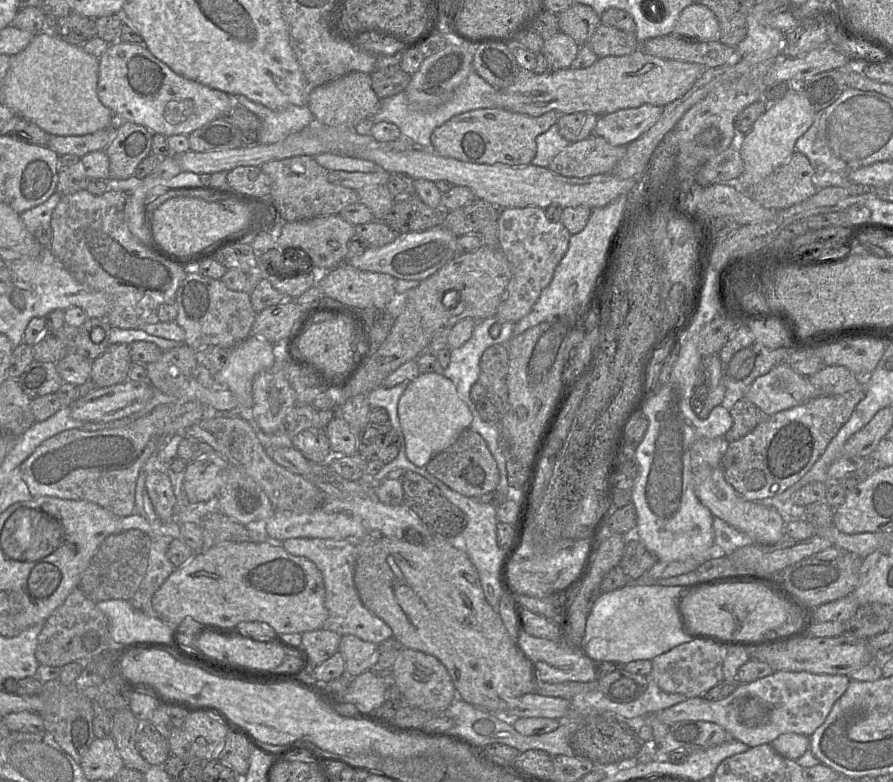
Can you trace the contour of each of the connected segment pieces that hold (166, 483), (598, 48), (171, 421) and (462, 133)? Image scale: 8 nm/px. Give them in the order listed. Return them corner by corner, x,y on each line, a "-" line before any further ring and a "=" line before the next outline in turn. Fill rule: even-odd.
155,468
146,478
145,491
159,519
164,523
169,522
176,506
176,498
169,476
161,468
=
600,23
586,45
598,58
623,56
639,48
636,33
626,32
=
176,401
156,407
147,415
135,418
117,428
97,431
68,429
43,441
26,458
21,466
21,476
32,497
51,496
69,500
90,501
122,518
135,512
136,481
142,468
155,456
174,435
185,436
185,431
207,413
207,407
199,401
=
477,109
452,117
437,127
431,142
435,152
464,162
526,166
537,153
537,137
557,124
562,113
549,111
541,116
528,116
504,109

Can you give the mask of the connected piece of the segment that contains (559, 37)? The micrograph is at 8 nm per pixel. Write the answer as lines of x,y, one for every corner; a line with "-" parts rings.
560,31
544,40
541,53
553,70
560,70
571,66
578,54
579,47
570,36

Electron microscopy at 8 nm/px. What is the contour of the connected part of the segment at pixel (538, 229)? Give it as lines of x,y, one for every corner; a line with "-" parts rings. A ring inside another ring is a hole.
528,206
500,209
498,235
512,278
495,316
515,323
531,311
543,289
552,281
556,267
568,250
571,234
561,222
550,221
544,209

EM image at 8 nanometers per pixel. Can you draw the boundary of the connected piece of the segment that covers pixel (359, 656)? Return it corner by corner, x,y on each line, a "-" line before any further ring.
353,635
341,636
339,651
345,661
346,674
351,677
372,670
379,658
378,644
361,640

